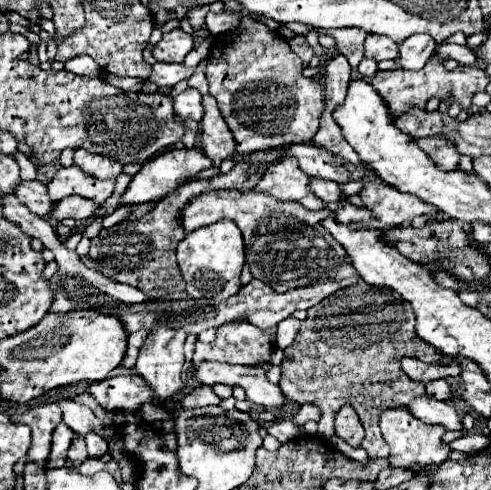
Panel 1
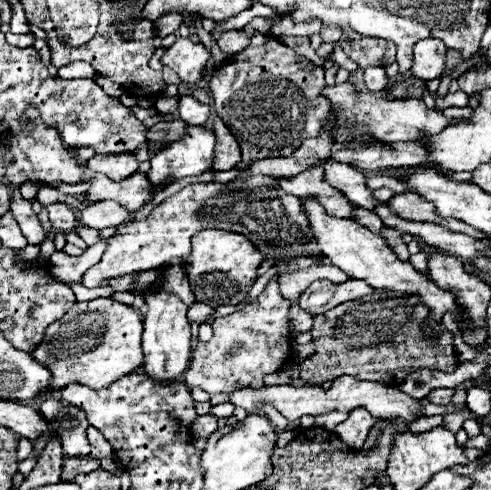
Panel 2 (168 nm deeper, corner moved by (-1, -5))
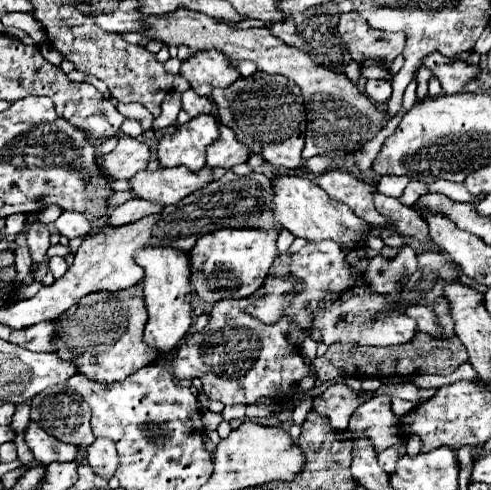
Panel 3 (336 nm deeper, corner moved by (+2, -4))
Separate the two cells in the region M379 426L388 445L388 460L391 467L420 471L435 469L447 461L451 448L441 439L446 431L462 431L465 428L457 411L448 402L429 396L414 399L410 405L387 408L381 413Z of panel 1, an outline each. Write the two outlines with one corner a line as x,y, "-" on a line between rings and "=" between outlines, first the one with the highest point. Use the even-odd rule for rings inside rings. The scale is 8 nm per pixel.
426,396
426,398
414,399
414,402
406,406
410,409
411,414
421,419
423,423
442,426
446,431
465,432
457,411
448,402
=
407,406
387,408
381,413
379,426
381,435
388,445
388,460
391,467
420,471
435,469
447,461
451,448
441,439
446,433
442,426
423,423
421,419
411,414

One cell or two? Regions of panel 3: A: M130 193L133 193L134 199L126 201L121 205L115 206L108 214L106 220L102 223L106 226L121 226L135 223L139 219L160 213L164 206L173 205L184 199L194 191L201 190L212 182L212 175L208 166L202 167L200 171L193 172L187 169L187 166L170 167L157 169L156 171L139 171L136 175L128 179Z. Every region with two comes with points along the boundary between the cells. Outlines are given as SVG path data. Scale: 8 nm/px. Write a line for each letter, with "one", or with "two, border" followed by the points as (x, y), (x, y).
A: two, border (134, 198), (149, 200), (164, 205)

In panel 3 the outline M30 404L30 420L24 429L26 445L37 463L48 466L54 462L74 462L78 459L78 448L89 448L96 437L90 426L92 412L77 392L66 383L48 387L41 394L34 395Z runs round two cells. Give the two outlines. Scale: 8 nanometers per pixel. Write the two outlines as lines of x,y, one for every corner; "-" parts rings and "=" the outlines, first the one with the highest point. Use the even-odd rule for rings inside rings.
66,383
46,388
45,391
41,391
41,394
34,395
29,404
30,421
38,423
38,427
41,427
45,433
52,435
55,439
77,448
89,448
95,441
96,437
90,426
92,412
89,405
=
29,420
24,429
24,439
29,449
33,451
34,460
42,466
54,462
74,462
78,459
77,447
55,439
33,421

